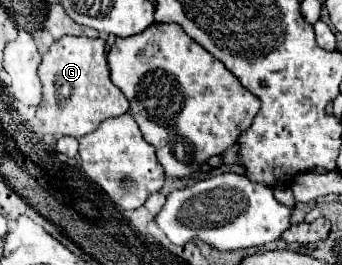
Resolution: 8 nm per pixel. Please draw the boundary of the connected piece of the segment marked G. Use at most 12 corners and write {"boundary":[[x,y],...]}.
{"boundary":[[106,41],[42,55],[40,133],[78,139],[128,111]]}

